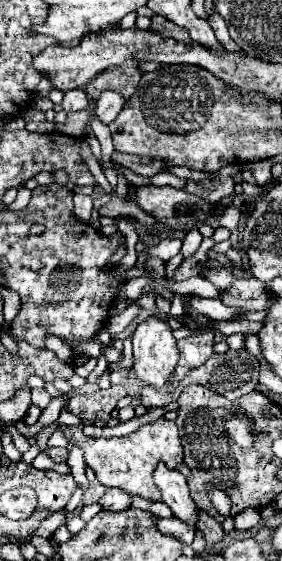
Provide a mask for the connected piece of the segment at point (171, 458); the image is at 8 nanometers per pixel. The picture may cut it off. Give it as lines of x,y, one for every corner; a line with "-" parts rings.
160,418
152,424
146,424
146,426
140,426
136,432
128,434
128,436
122,436
122,438
86,438
82,428
80,426
64,426
64,434
70,442
70,448
72,444
78,444
82,446
84,450
84,456
88,460
88,466
96,472
96,480
104,486
116,486
116,488
122,488
124,492
128,492
130,496
142,496
146,500
152,500
152,502
162,502
162,496
160,496
160,490
156,488
154,484
154,470
158,466
158,462
166,464
168,468
178,468
178,464
182,462
182,442
180,442
180,434
178,434
178,428
174,422
166,420
166,418

